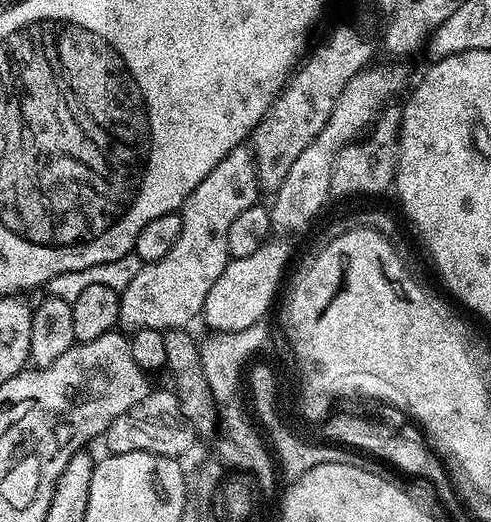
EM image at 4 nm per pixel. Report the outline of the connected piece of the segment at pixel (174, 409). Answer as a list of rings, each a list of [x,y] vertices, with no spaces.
[[[152,390],[133,409],[125,409],[121,417],[109,425],[105,436],[107,451],[112,455],[121,453],[153,453],[154,455],[170,455],[172,457],[183,457],[183,454],[191,447],[191,442],[196,442],[195,428],[187,420],[187,414],[181,409],[179,398],[175,396],[174,390],[167,391]]]

